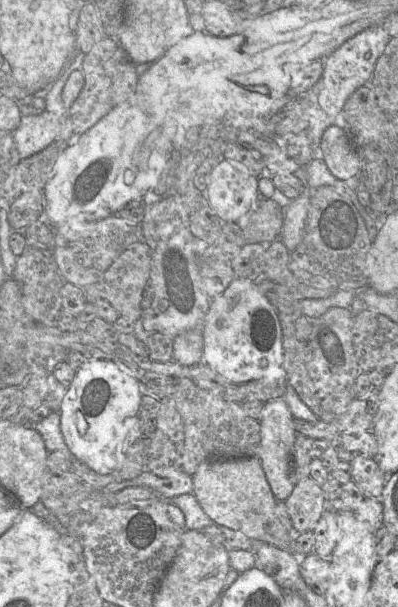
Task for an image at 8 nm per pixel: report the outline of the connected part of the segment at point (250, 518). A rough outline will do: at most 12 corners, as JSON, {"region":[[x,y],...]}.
{"region":[[257,456],[207,460],[193,494],[218,526],[293,553]]}

